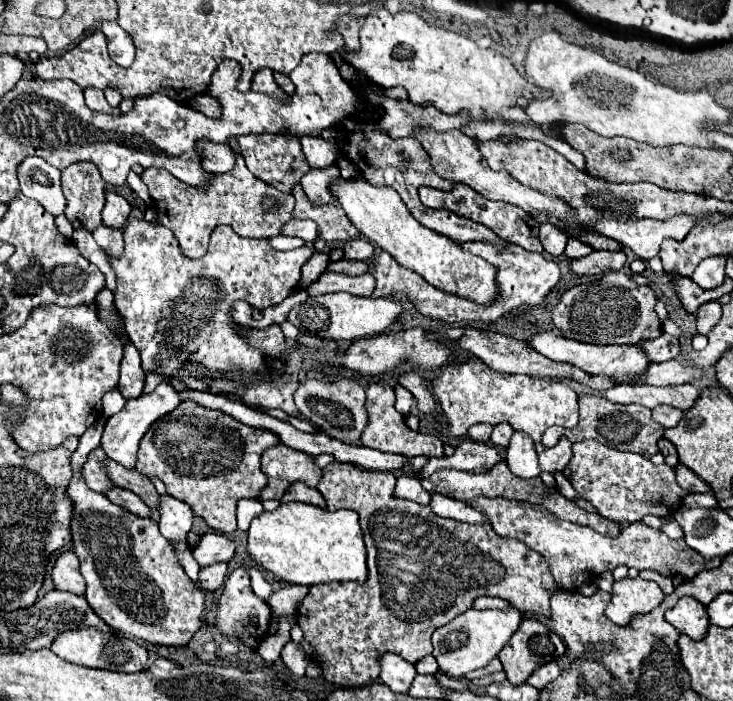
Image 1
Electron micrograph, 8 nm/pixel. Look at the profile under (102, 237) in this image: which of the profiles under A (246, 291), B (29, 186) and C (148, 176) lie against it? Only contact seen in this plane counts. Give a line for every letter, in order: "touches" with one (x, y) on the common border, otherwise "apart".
A: touches (124, 246)
B: apart
C: apart

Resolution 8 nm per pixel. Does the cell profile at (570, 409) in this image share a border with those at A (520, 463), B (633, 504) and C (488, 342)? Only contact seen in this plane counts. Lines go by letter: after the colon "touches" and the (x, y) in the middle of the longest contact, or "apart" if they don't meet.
A: touches (534, 446)
B: touches (570, 458)
C: touches (511, 373)

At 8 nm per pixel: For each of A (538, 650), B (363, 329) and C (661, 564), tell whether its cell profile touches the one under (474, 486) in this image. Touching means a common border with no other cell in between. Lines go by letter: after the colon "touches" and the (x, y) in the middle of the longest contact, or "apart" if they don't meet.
A: apart
B: apart
C: touches (550, 513)

